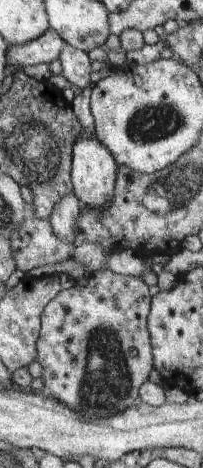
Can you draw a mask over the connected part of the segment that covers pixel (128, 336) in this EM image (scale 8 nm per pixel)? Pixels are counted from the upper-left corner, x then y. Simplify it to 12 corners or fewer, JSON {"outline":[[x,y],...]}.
{"outline":[[86,274],[46,306],[43,392],[132,408],[154,366],[144,277]]}

